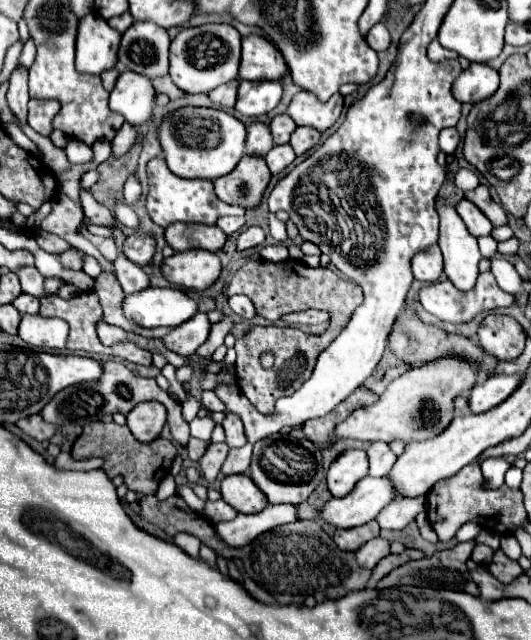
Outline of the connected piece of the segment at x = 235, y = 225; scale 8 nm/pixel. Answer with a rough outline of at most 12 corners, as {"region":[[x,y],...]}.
{"region":[[222,216],[218,226],[226,236],[242,230],[244,218]]}

